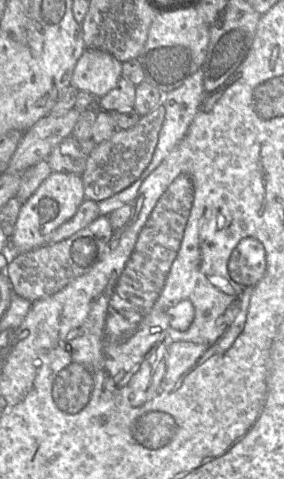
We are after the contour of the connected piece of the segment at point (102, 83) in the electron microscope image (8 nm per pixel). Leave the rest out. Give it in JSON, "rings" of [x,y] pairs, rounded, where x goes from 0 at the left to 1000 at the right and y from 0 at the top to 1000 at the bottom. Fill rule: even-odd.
{"rings":[[[303,100],[268,132],[250,177],[356,205],[408,182],[426,161],[430,132],[415,123],[377,109]]]}

